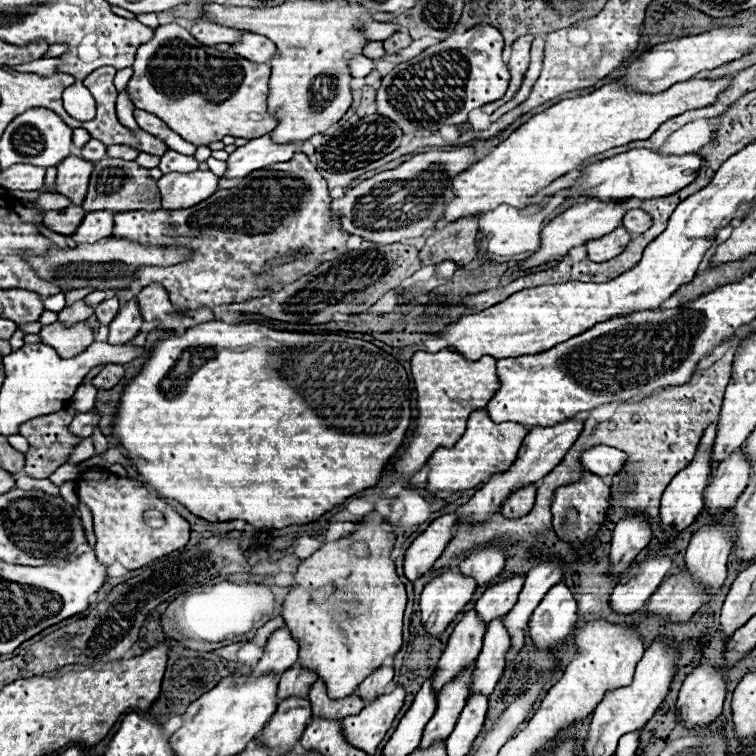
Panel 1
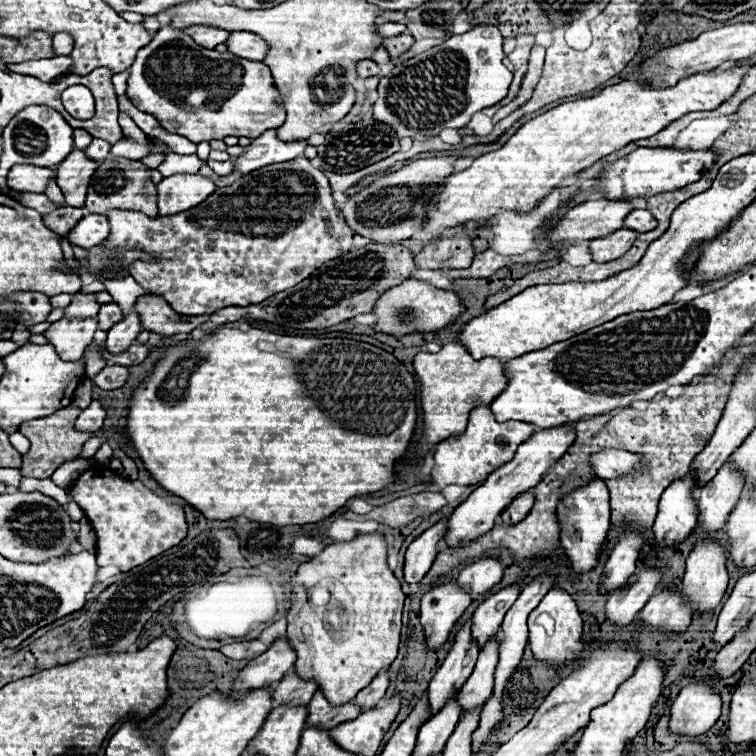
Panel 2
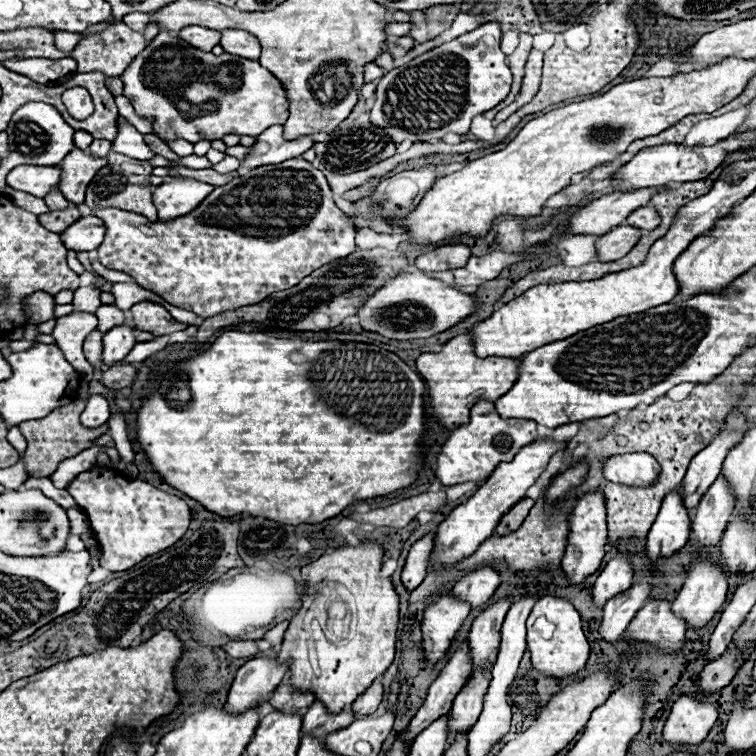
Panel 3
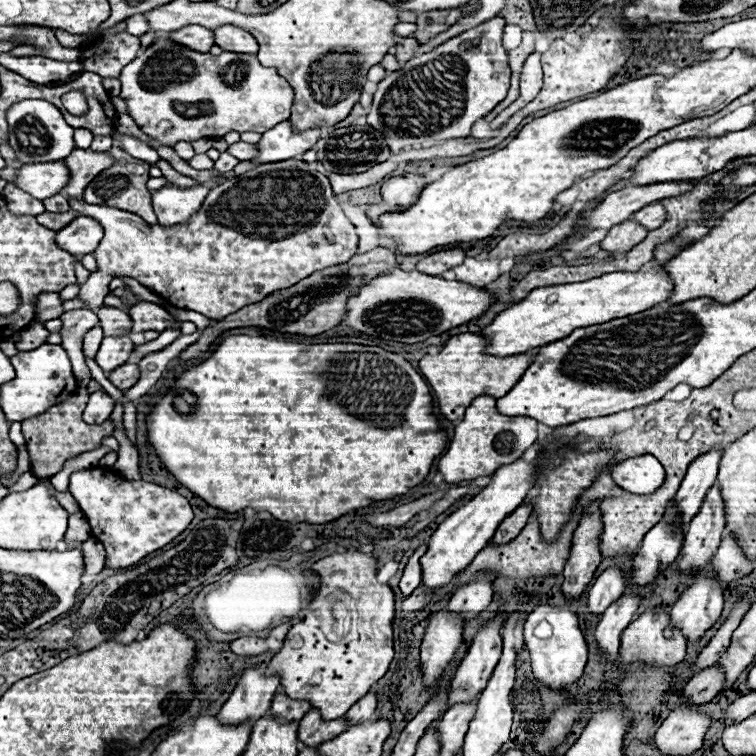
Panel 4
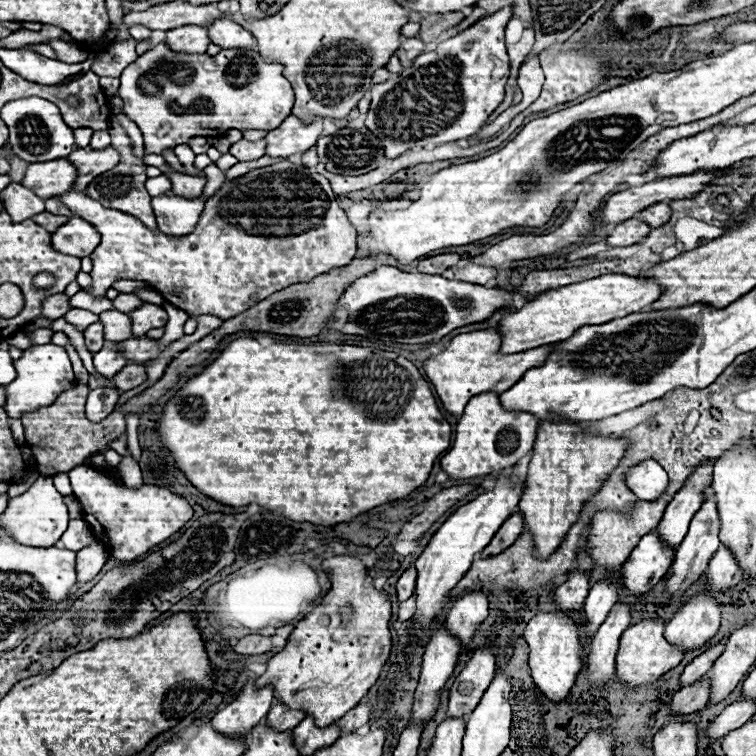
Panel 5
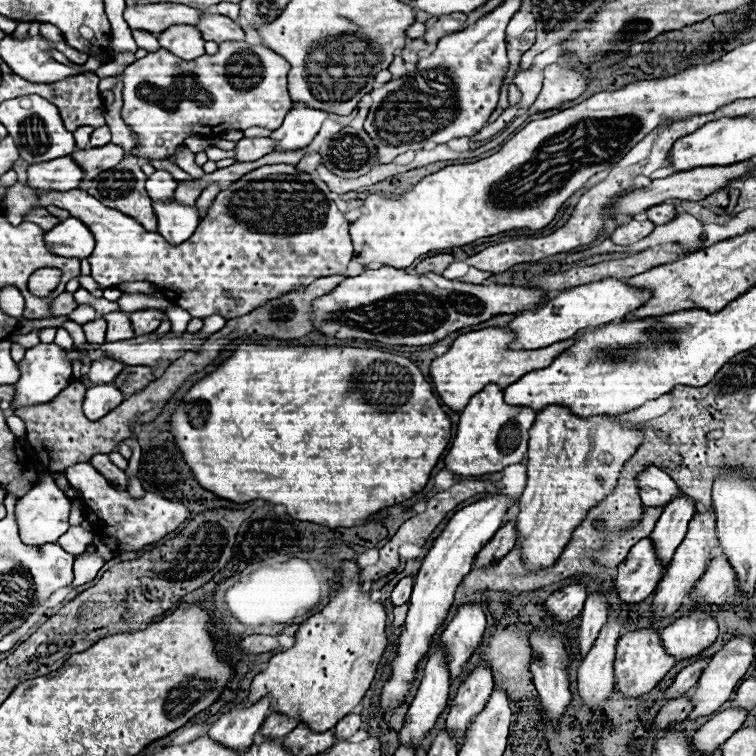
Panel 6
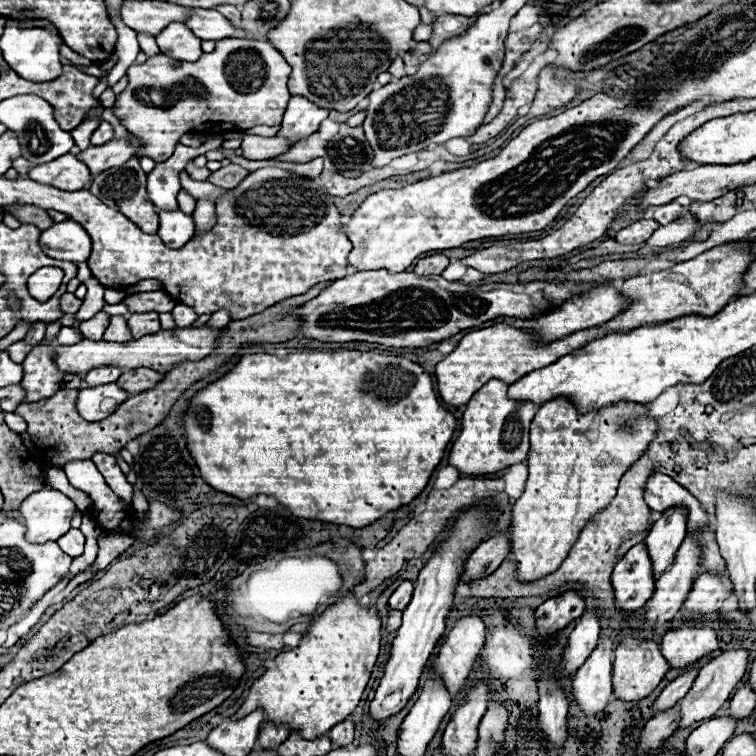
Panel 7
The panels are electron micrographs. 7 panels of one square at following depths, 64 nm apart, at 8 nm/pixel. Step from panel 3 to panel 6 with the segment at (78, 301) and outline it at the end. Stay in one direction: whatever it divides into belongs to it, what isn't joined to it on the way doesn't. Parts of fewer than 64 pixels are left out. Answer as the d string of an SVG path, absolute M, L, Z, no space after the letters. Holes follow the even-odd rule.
M292 164L262 166L232 182L214 198L196 232L178 246L168 244L158 232L144 230L140 222L122 214L120 210L106 208L100 204L100 200L88 196L84 190L76 188L70 192L34 192L42 206L56 204L58 208L68 210L72 216L80 216L80 220L92 228L92 234L96 236L96 248L88 258L92 266L90 276L98 282L100 290L112 288L120 282L146 280L156 284L158 290L174 306L184 308L194 318L220 314L230 320L232 316L244 316L244 312L252 312L252 308L264 304L264 300L272 300L272 296L290 292L296 286L312 284L312 280L318 276L346 272L346 266L354 254L350 222L332 200L334 194L330 188L318 178L316 172L300 172Z

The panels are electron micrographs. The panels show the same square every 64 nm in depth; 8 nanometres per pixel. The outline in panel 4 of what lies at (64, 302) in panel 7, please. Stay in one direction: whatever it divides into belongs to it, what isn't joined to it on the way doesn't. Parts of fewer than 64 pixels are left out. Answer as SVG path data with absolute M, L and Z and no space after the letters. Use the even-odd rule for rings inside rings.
M42 292L36 296L36 304L34 304L34 320L36 322L46 322L46 320L54 320L62 316L62 300L58 298L58 294L52 292Z

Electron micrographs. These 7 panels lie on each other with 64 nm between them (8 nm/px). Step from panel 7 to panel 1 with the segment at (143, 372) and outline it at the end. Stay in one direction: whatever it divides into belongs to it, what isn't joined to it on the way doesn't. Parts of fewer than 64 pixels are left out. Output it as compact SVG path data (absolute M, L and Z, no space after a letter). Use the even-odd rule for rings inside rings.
M106 364L102 368L102 372L92 380L92 384L98 388L98 390L110 390L114 388L124 376L124 368L118 366L118 364Z

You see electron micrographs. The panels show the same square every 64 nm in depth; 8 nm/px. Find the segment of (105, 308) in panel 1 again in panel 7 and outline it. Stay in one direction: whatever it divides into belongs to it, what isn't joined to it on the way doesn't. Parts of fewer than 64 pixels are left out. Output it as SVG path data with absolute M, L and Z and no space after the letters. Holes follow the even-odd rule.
M110 316L110 326L104 332L104 340L132 340L124 316Z

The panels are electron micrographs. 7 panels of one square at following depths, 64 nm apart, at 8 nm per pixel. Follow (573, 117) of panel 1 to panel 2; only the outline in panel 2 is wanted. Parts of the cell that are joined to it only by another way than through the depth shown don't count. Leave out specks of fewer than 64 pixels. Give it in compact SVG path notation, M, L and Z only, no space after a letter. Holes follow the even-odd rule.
M734 66L728 70L716 68L706 74L678 80L676 86L664 90L648 88L636 80L626 80L600 90L592 98L564 102L532 118L516 130L502 148L482 154L470 168L444 180L444 188L440 196L436 196L438 208L428 210L428 232L440 236L446 228L468 222L482 226L482 222L494 216L500 208L530 212L562 182L564 176L572 176L592 166L602 156L616 152L634 140L654 136L688 112L718 108L736 92L740 76L744 76L746 70L748 66Z

